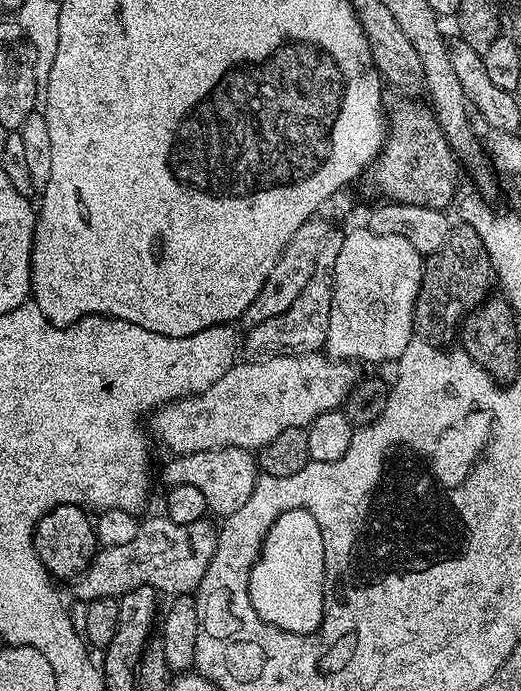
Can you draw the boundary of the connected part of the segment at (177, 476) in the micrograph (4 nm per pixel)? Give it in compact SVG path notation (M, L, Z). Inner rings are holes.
M219 448L202 450L189 456L173 455L164 464L164 480L168 488L174 486L198 486L206 498L206 506L213 517L226 518L246 503L246 498L254 494L258 475L258 460L246 448Z

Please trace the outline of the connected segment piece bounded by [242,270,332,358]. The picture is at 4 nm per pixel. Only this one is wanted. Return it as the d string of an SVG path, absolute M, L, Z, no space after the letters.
M318 270L302 286L302 294L294 298L294 306L274 318L266 318L266 322L253 324L247 329L248 337L243 337L242 348L249 352L249 357L264 358L267 356L311 356L319 353L326 342L326 330L330 326L330 302L332 301L332 277L327 271Z

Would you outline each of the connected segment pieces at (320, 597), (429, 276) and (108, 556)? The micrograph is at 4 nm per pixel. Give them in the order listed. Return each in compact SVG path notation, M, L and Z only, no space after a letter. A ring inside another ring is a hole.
M304 508L283 512L267 532L260 557L251 570L251 604L273 628L308 635L320 629L326 583L325 547L317 519Z
M453 227L441 248L425 259L424 277L412 319L415 335L437 346L445 343L443 340L447 338L448 332L455 333L459 329L474 305L485 299L494 288L492 262L482 242L472 228L459 227Z
M163 514L141 523L138 534L126 546L100 548L86 571L71 581L73 597L77 601L122 597L138 586L150 586L157 593L169 592L169 597L186 596L199 588L216 549L217 529L205 518L198 522L179 524L170 522Z

